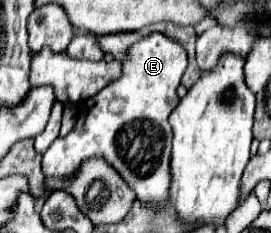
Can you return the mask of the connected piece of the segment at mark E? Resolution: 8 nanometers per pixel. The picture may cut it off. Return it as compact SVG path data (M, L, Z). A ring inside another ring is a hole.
M152 34L140 42L136 42L128 50L128 58L122 62L122 78L118 82L112 82L106 86L96 98L86 100L78 110L78 120L74 124L74 134L70 132L66 138L54 140L54 144L44 152L42 156L42 172L46 178L58 176L58 178L70 178L82 160L90 156L102 156L110 166L122 174L122 178L128 182L128 186L136 192L136 198L148 204L156 204L168 198L170 188L170 152L172 152L172 128L168 124L170 112L178 106L176 88L180 84L180 78L186 70L188 58L180 42L174 42L162 34Z

